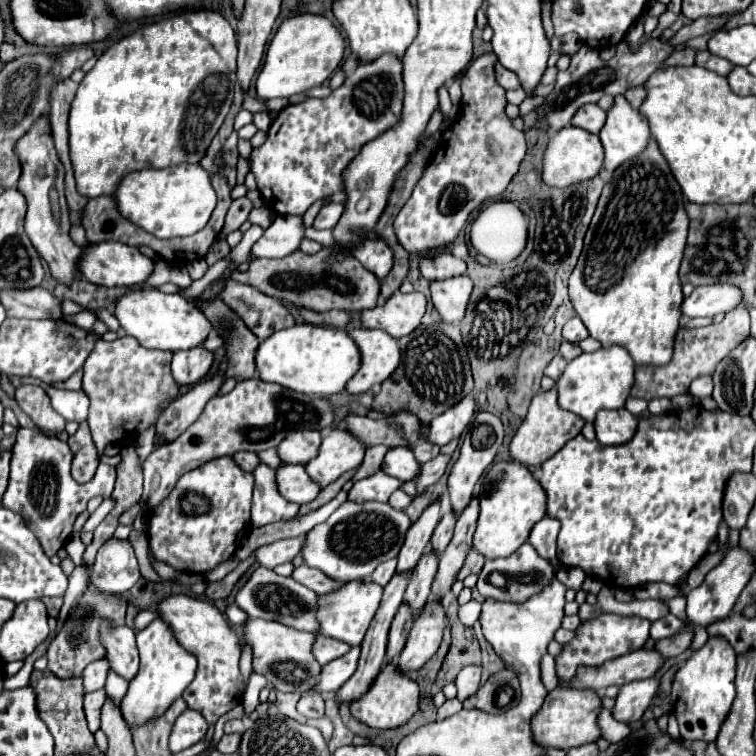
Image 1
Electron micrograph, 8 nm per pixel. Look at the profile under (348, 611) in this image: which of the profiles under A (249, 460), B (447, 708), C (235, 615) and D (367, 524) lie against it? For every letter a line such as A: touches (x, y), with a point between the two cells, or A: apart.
A: apart
B: apart
C: apart
D: touches (353, 580)

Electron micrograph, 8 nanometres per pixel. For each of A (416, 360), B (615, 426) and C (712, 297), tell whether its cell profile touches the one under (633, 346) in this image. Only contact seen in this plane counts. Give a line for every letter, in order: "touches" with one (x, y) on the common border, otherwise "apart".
A: apart
B: apart
C: touches (680, 307)

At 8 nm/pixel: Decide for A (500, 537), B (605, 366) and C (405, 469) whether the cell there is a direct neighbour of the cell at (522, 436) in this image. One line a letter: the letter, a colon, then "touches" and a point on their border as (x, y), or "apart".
A: touches (520, 462)
B: touches (566, 409)
C: apart

